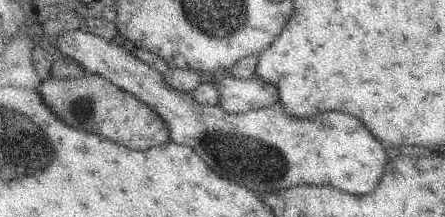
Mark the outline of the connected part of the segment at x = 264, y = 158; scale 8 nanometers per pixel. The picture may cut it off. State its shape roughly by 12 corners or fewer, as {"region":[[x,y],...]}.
{"region":[[86,29],[60,50],[254,191],[366,195],[384,143],[350,113],[234,114]]}

